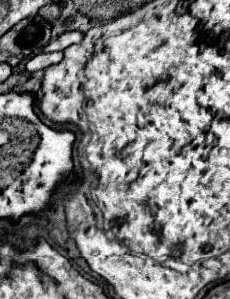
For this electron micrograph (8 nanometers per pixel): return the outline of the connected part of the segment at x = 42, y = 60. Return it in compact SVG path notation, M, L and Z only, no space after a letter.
M56 51L56 53L40 53L40 55L34 55L28 63L26 63L26 69L28 71L38 71L38 69L46 69L54 63L58 63L62 59L62 51Z

